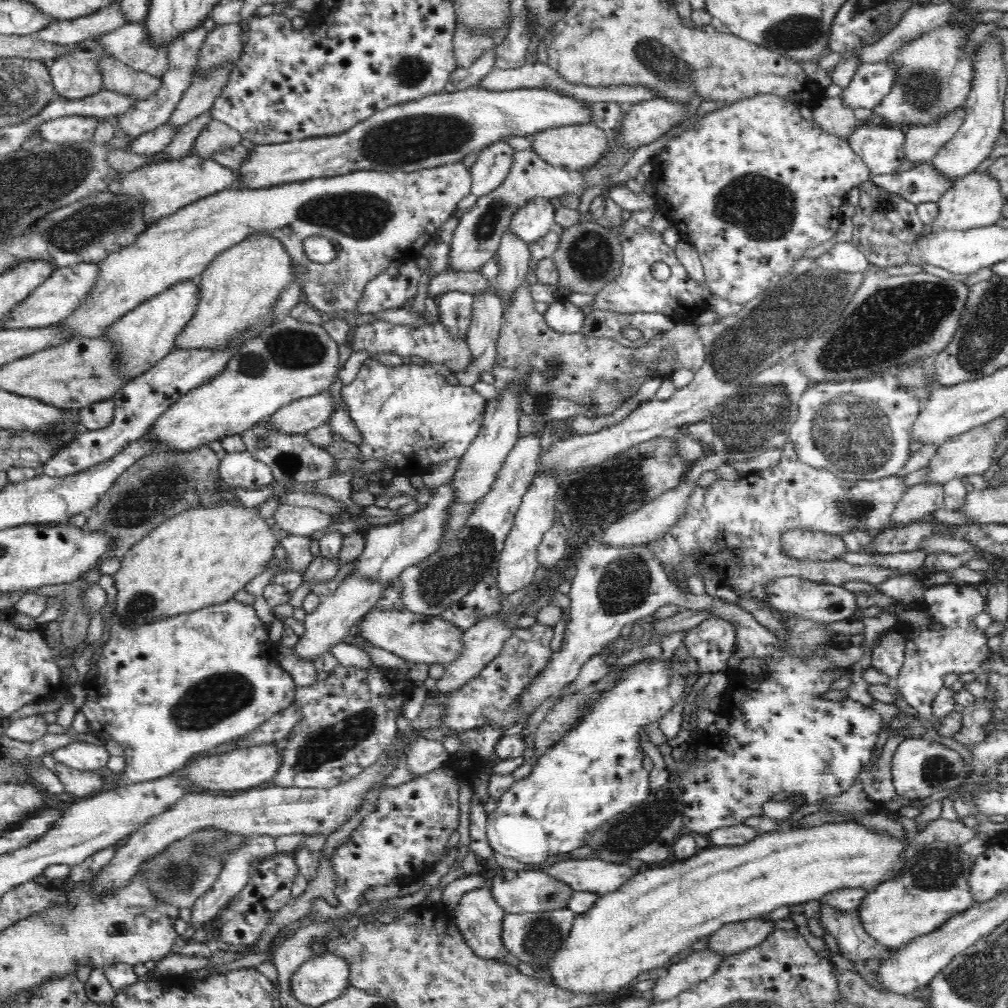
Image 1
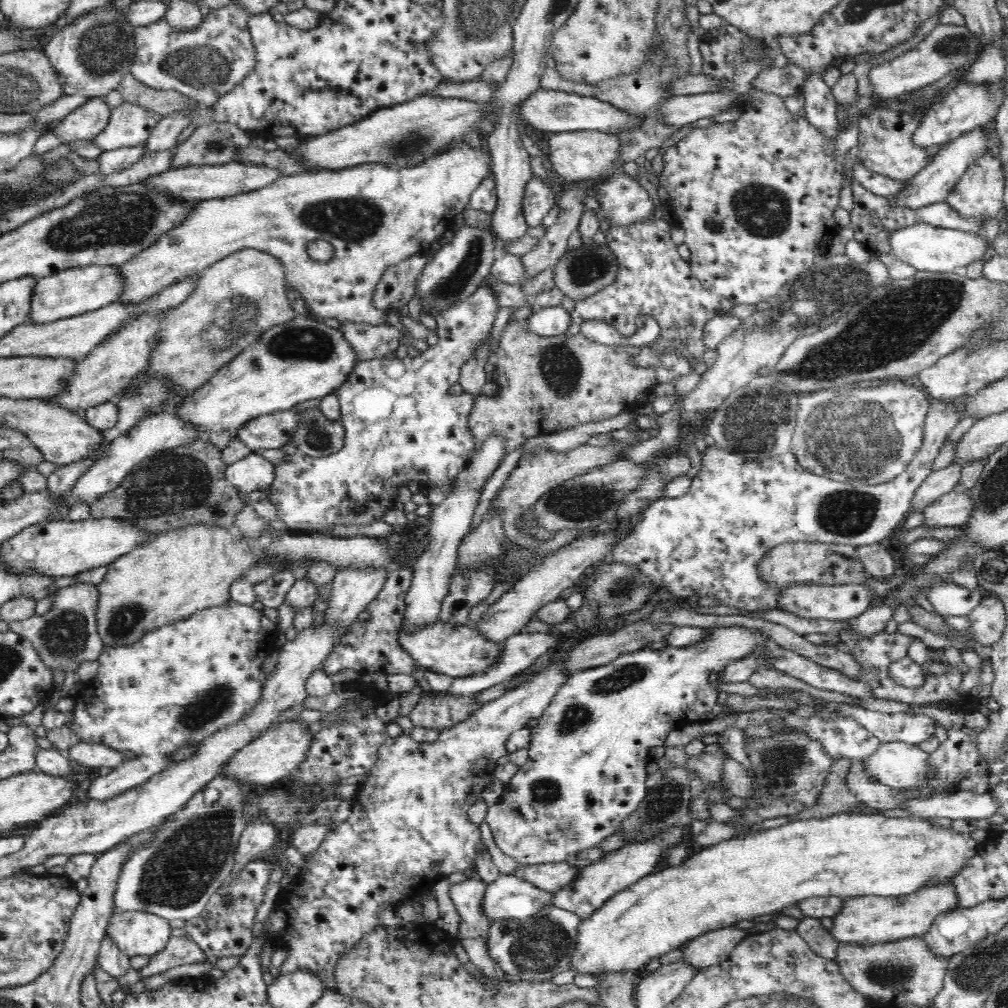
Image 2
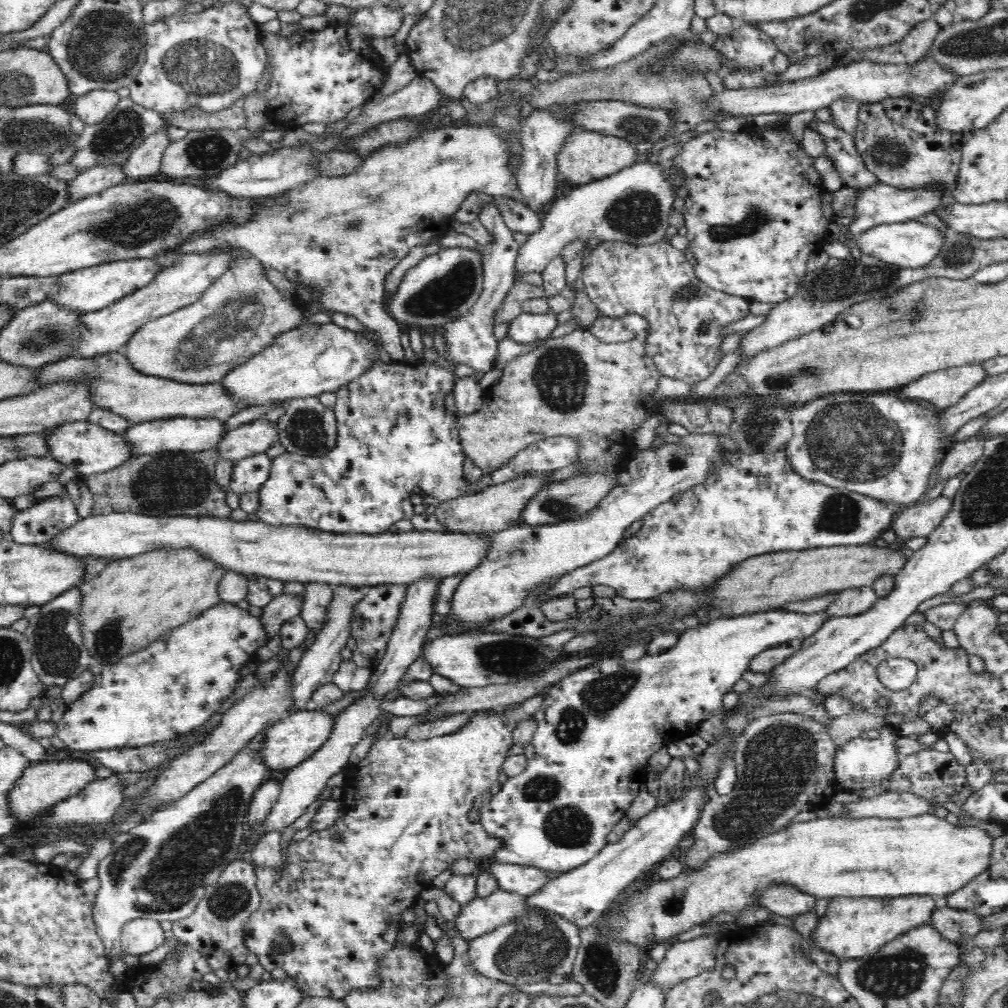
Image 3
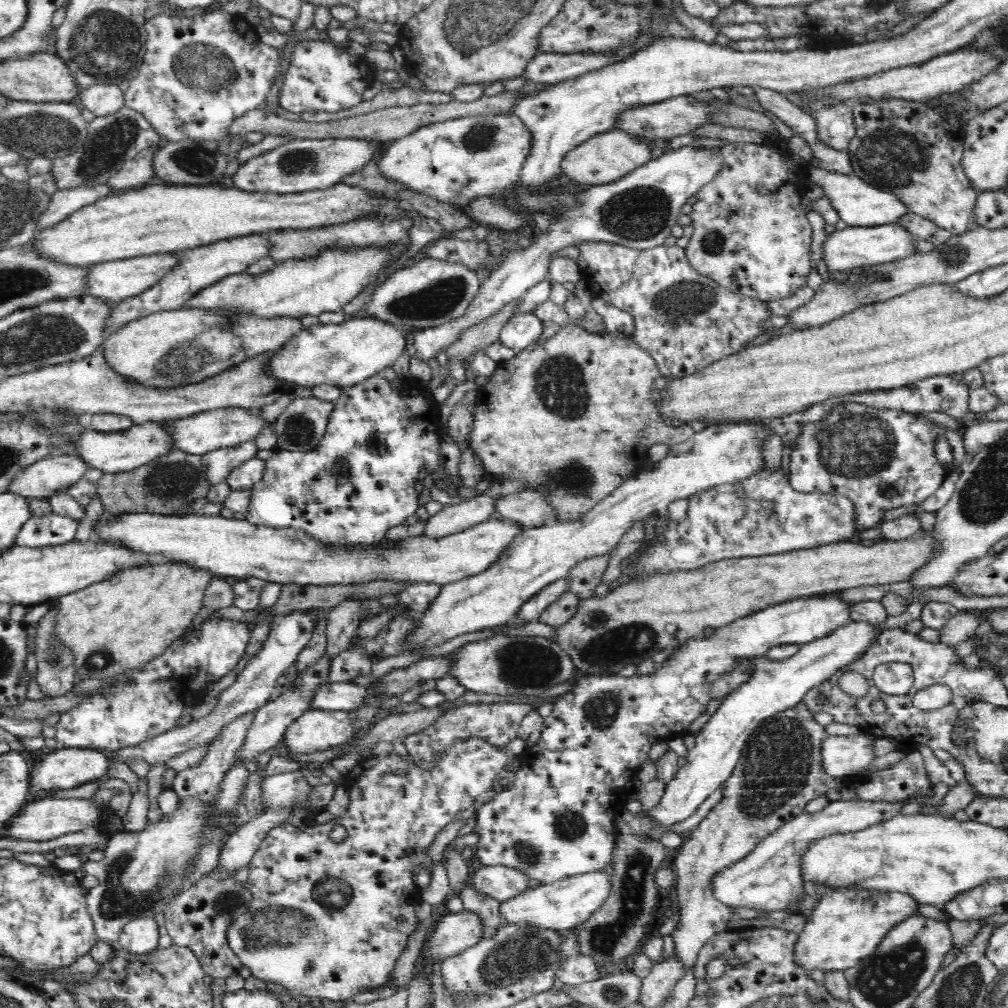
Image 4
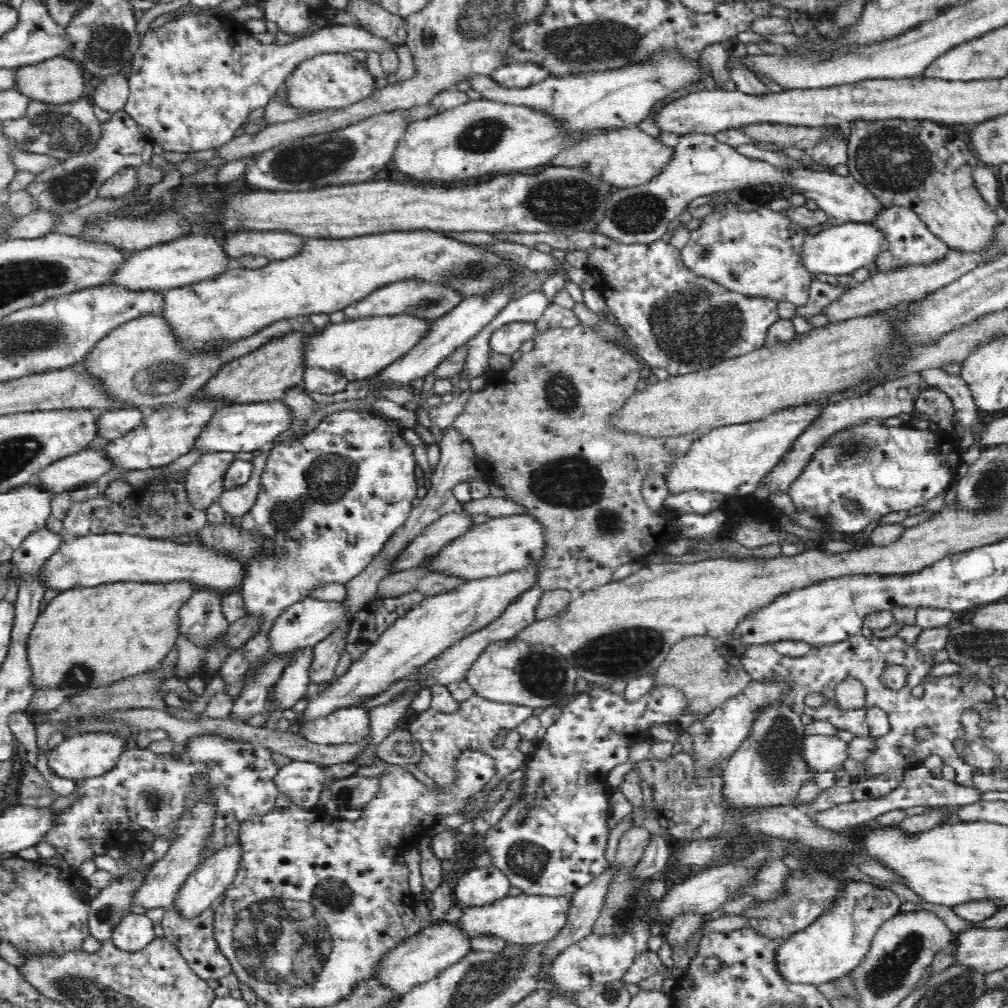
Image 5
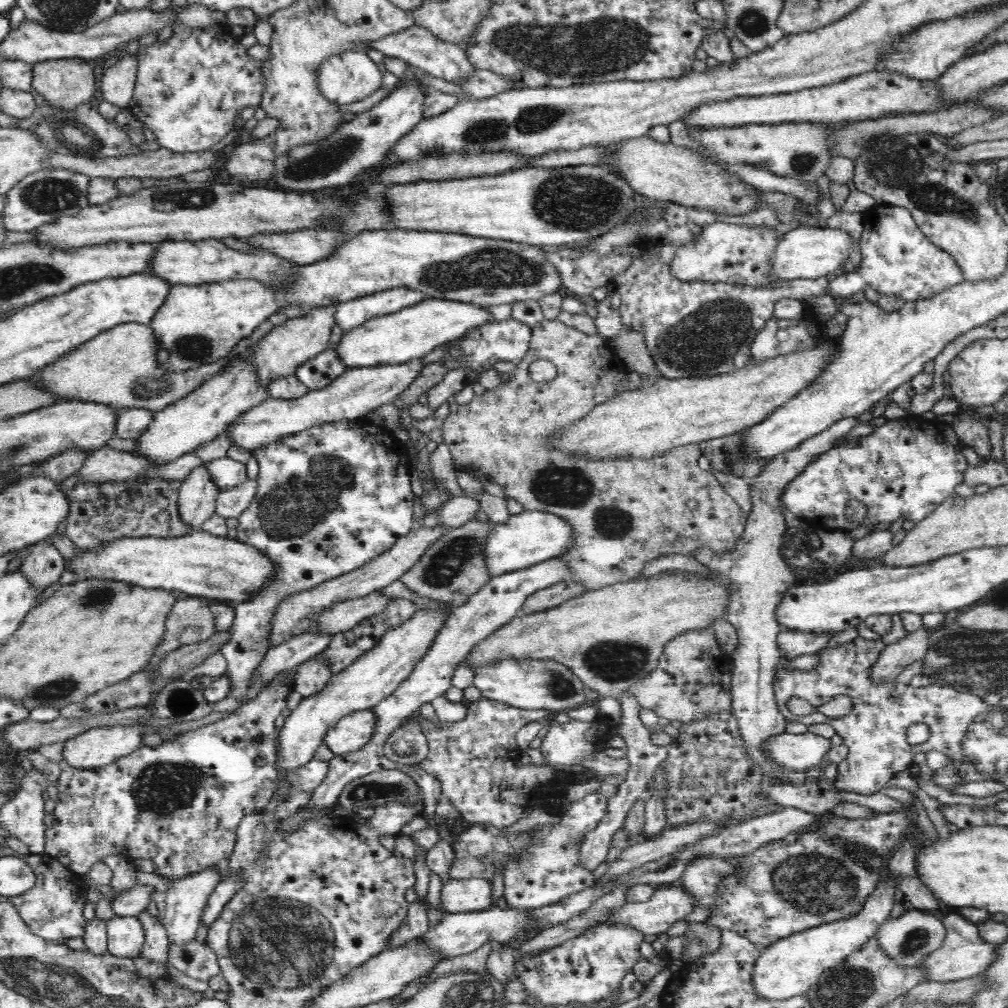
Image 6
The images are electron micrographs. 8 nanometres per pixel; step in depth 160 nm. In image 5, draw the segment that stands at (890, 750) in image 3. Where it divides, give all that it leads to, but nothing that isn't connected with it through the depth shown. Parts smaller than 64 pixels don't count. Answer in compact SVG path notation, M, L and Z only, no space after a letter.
M806 735L802 738L802 759L808 771L836 772L842 769L846 755L846 742L836 735Z

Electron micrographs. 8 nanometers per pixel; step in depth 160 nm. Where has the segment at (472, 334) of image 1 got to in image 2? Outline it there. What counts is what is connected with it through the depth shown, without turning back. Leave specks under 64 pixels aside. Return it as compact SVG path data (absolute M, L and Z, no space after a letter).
M490 339L487 340L485 347L480 347L475 353L474 358L468 360L468 364L464 364L459 376L459 384L464 393L478 398L482 395L482 388L487 382L484 366L489 362Z

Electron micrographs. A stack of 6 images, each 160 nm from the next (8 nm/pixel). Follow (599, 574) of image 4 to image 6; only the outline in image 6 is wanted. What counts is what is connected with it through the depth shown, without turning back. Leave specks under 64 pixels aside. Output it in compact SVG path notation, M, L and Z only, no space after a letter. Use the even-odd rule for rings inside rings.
M560 319L546 320L539 322L536 326L532 327L531 341L529 344L528 354L524 358L524 362L519 364L517 369L511 373L511 379L507 383L500 384L492 391L487 391L482 396L475 395L469 404L458 407L456 413L450 413L443 424L443 443L448 447L450 451L452 462L454 464L455 471L465 471L468 473L482 473L486 475L490 481L499 484L507 496L516 499L526 511L541 510L542 512L551 512L557 514L562 518L565 518L574 529L575 539L571 544L571 547L562 555L562 559L568 562L572 574L570 574L569 580L574 580L574 583L582 583L586 589L600 589L612 584L620 584L620 582L630 582L632 579L641 577L641 572L645 566L652 561L662 557L685 555L687 557L693 557L696 559L696 551L703 549L704 547L710 549L715 556L724 556L724 553L729 553L736 548L738 541L744 534L745 526L747 525L748 515L740 509L738 504L726 493L714 474L710 471L700 469L698 467L698 458L702 454L700 451L699 443L685 444L684 446L674 447L670 452L663 454L659 457L652 457L650 460L642 459L630 459L630 457L624 457L623 459L608 459L607 461L594 461L590 459L584 459L582 457L574 457L574 455L568 455L566 453L560 453L556 449L546 449L544 447L544 438L548 438L550 434L554 434L558 428L564 428L564 426L570 426L570 424L584 418L588 412L592 410L598 404L610 400L618 396L622 391L627 391L631 382L628 380L628 369L625 367L623 361L619 358L618 354L610 348L608 340L603 335L590 336L588 333L580 332L575 328L566 326ZM538 360L548 360L556 366L556 378L549 383L537 383L532 380L529 369L534 362Z

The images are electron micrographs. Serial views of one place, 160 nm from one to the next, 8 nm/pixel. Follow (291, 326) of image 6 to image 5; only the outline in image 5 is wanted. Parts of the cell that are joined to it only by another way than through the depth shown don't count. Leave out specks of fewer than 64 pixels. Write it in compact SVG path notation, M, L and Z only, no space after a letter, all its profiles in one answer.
M315 327L312 334L304 335L300 330L284 332L278 338L264 342L260 348L252 350L250 354L242 356L226 364L216 373L202 391L195 398L213 398L223 396L224 400L234 403L268 402L268 400L282 399L284 390L290 386L303 384L303 374L306 370L305 344L307 340L319 330Z

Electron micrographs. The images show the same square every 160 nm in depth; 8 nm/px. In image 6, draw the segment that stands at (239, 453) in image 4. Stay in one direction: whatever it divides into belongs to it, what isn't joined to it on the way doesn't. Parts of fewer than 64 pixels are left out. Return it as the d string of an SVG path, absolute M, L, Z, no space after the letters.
M204 464L193 469L182 481L179 490L178 514L182 522L188 525L188 534L202 530L203 524L215 514L216 496L220 491L216 484L212 483L208 471L204 469Z

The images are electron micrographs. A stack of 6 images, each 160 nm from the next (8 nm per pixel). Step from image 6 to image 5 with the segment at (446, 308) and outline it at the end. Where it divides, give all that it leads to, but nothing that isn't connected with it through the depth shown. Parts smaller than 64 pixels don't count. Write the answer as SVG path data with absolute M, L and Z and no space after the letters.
M413 314L373 316L358 320L329 323L312 335L305 344L307 367L334 370L349 382L364 380L378 374L402 359L430 332L436 320L426 320Z

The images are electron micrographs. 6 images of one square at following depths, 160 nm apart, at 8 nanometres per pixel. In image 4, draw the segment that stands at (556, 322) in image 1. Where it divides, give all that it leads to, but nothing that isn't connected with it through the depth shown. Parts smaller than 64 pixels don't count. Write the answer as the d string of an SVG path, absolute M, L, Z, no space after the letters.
M535 313L514 315L502 328L498 336L500 342L508 348L523 351L531 348L540 338L544 324Z

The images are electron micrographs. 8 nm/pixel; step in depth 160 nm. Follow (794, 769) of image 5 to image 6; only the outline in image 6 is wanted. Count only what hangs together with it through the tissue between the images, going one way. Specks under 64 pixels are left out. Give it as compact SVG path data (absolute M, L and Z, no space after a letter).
M843 418L828 430L811 436L794 450L774 457L763 472L750 482L753 509L748 515L744 534L736 548L724 553L724 556L715 556L706 547L695 552L696 560L706 565L714 574L719 574L721 584L727 590L729 606L726 621L732 624L738 635L738 645L729 654L732 659L729 674L732 675L731 708L737 716L740 734L751 759L759 766L770 766L773 771L778 770L778 766L770 757L764 755L760 744L770 736L786 732L787 720L779 712L774 691L777 668L784 658L777 646L777 637L782 628L776 619L776 610L783 600L783 593L801 581L786 565L782 536L787 526L784 524L784 515L780 513L784 507L784 503L780 501L780 492L808 463L816 460L819 454L834 448L836 440L848 434L857 424L858 419Z

